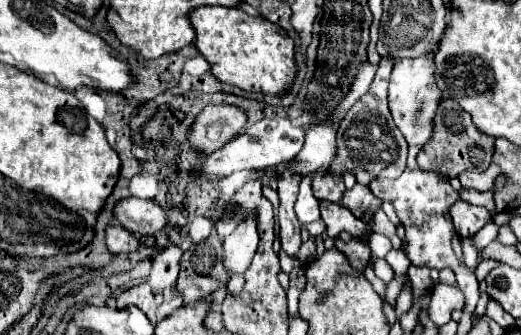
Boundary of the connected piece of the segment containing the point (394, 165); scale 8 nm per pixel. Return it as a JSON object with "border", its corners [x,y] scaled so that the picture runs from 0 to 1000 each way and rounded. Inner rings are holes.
{"border":[[[731,170],[724,224],[712,248],[708,278],[701,278],[662,343],[662,355],[651,373],[647,391],[647,475],[631,516],[639,522],[658,522],[662,504],[681,510],[685,540],[704,552],[720,528],[766,528],[777,510],[777,481],[781,481],[781,421],[754,367],[754,349],[743,319],[743,248],[747,224],[754,206],[758,182],[747,182],[747,170]]]}

